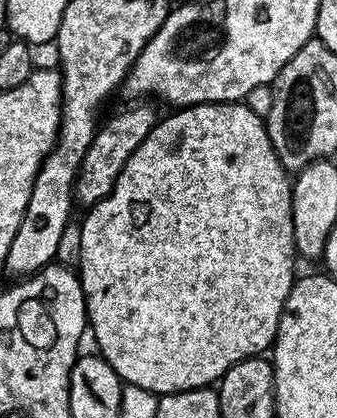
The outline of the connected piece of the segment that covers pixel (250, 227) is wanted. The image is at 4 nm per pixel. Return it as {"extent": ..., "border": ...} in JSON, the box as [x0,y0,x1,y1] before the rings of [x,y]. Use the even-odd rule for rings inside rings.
{"extent":[77,102,297,394],"border":[[[243,102],[222,104],[193,104],[180,107],[172,116],[156,123],[155,128],[133,150],[133,158],[125,162],[117,186],[100,204],[95,204],[81,220],[81,254],[77,261],[79,283],[87,300],[87,319],[90,335],[95,335],[98,355],[113,366],[124,385],[132,384],[156,394],[184,392],[190,388],[206,388],[223,379],[237,362],[266,353],[275,343],[285,302],[297,279],[295,272],[295,239],[291,217],[291,185],[289,173],[273,150],[264,117],[253,114]]]}

